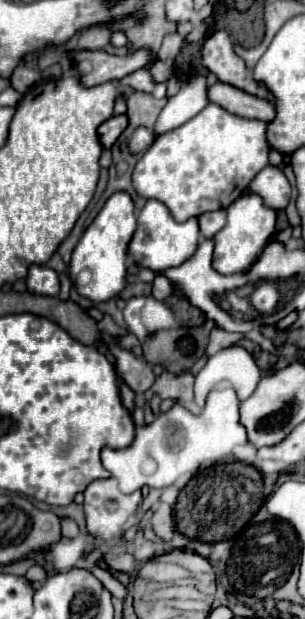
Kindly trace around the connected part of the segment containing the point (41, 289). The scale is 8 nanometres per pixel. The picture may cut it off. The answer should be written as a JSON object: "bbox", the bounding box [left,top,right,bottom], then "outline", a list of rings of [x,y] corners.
{"bbox":[26,266,60,296],"outline":[[[30,266],[28,276],[26,276],[26,286],[34,294],[44,294],[44,296],[56,296],[60,290],[58,274],[48,268],[48,266]]]}

